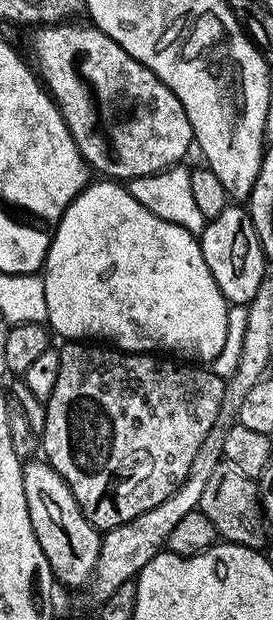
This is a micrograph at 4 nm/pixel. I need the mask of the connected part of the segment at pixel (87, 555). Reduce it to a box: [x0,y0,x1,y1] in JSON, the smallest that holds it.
[22,457,101,587]

